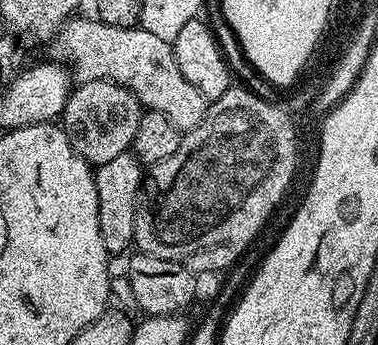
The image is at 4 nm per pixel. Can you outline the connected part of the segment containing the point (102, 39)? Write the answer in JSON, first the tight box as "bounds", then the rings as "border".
{"bounds":[50,16,209,132],"border":[[[73,16],[67,22],[63,22],[60,29],[50,39],[53,54],[51,54],[51,57],[57,63],[67,67],[71,77],[77,83],[89,82],[90,80],[106,80],[118,84],[129,90],[138,99],[144,110],[162,112],[166,116],[166,120],[170,120],[170,124],[174,124],[181,132],[193,130],[200,123],[202,116],[209,108],[209,99],[204,98],[202,92],[198,92],[198,88],[194,88],[182,76],[182,72],[178,72],[178,64],[174,60],[171,42],[154,36],[153,33],[141,29],[139,25],[130,28],[114,28],[92,16],[89,16],[89,18],[80,17]]]}

